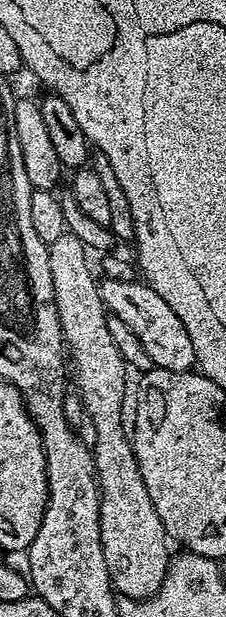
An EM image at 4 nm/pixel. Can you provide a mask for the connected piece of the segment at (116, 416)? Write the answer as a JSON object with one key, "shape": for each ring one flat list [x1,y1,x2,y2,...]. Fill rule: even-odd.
{"shape":[[63,232,56,242,48,245,49,268,53,277,54,304,57,306,58,318,63,331,63,343,69,364,75,367,75,384,79,387,79,396,83,399,83,408,91,419,91,428,95,431,93,455,95,458,95,474,99,481,99,525,101,526,101,550,105,550,105,566,109,570,111,586,120,597,128,600,148,600,165,582,167,566,171,563,172,553,167,552,169,537,161,518,157,518,157,510,153,506,153,498,149,498,149,490,145,490,145,482,141,478,141,470,137,466,135,445,129,439,129,432,123,429,123,399,128,399,127,363,121,358,107,325,108,313,100,296,99,284,95,280,89,266,88,249,85,248,72,232]]}

